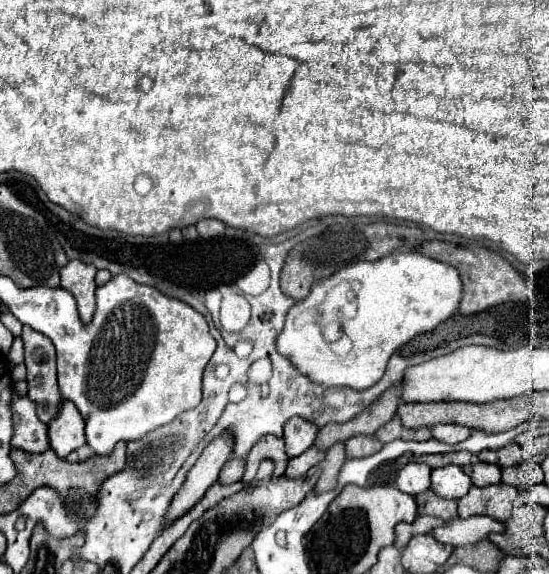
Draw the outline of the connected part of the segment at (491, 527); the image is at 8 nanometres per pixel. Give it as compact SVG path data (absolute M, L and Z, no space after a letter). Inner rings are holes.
M475 515L469 519L455 519L449 521L443 527L437 527L433 531L435 537L439 537L439 543L445 545L473 545L477 541L487 539L491 533L503 533L505 531L505 523L495 521L489 515Z

